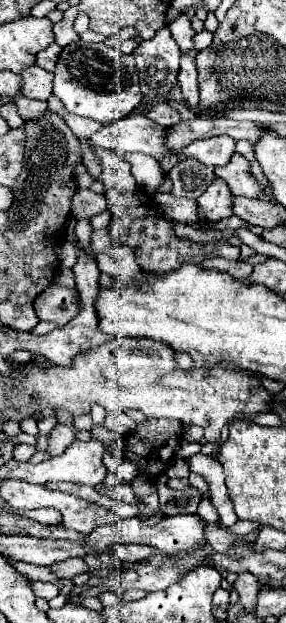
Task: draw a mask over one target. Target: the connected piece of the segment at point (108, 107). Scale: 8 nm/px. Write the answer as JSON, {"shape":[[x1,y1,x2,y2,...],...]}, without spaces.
{"shape":[[75,41,63,47,53,75,53,93,63,101,65,109,73,115,87,117,103,125,129,115,143,99,139,91,139,71,135,67,135,57,123,55,119,49,107,47,103,43]]}

